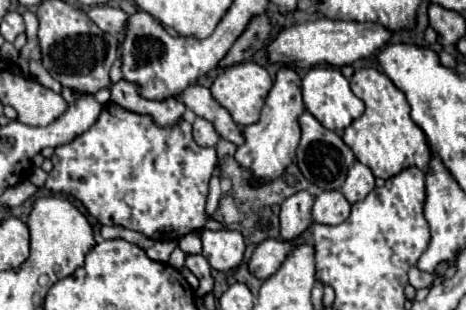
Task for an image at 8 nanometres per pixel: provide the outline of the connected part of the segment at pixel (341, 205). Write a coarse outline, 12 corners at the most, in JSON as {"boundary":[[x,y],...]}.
{"boundary":[[323,191],[313,221],[339,225],[349,217],[341,191]]}

